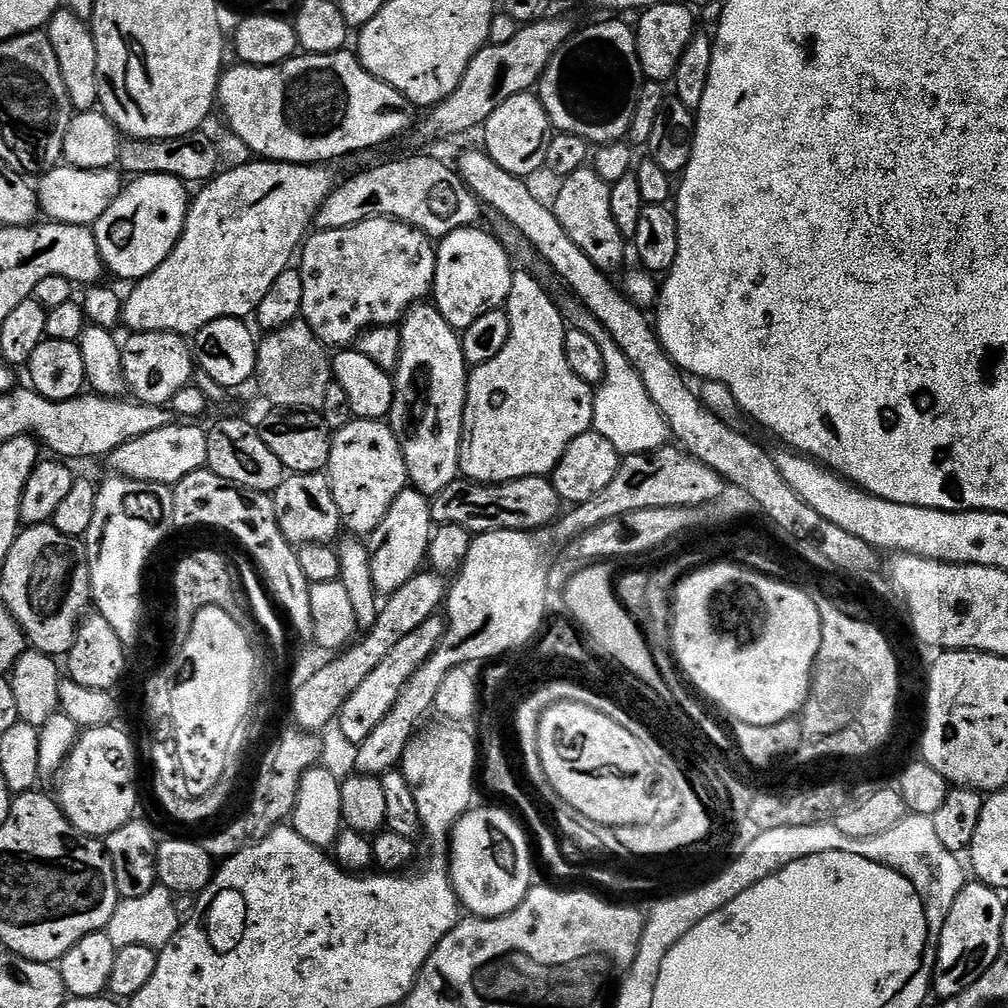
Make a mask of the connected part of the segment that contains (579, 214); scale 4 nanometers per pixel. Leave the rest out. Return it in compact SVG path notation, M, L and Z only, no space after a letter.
M585 166L560 180L554 205L558 222L562 222L562 230L574 238L574 246L578 246L594 266L605 270L613 270L623 262L624 244L626 248L626 238L618 230L614 214L610 214L611 193L612 185L596 173L595 167Z

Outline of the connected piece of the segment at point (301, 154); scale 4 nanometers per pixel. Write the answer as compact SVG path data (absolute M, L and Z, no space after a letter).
M355 51L343 54L297 54L280 64L256 68L237 63L220 77L216 90L218 108L224 111L232 132L257 157L281 164L324 166L328 160L340 160L351 152L376 148L383 140L396 136L412 120L413 105L398 90L374 78L362 66Z

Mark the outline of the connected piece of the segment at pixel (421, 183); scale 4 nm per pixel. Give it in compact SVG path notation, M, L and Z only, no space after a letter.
M408 156L405 160L376 164L350 177L345 184L337 183L332 193L321 202L314 224L319 231L325 232L384 216L387 220L400 220L426 233L429 238L443 238L459 228L479 225L480 212L480 202L460 181L460 173L455 167L448 165L447 168L432 156Z

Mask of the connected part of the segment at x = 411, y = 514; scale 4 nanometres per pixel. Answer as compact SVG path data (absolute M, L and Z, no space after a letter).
M414 487L404 488L402 494L394 498L386 518L382 518L382 522L367 541L370 574L374 578L377 593L391 594L398 590L398 586L406 586L406 582L410 582L410 578L414 578L425 567L433 527L429 497Z

